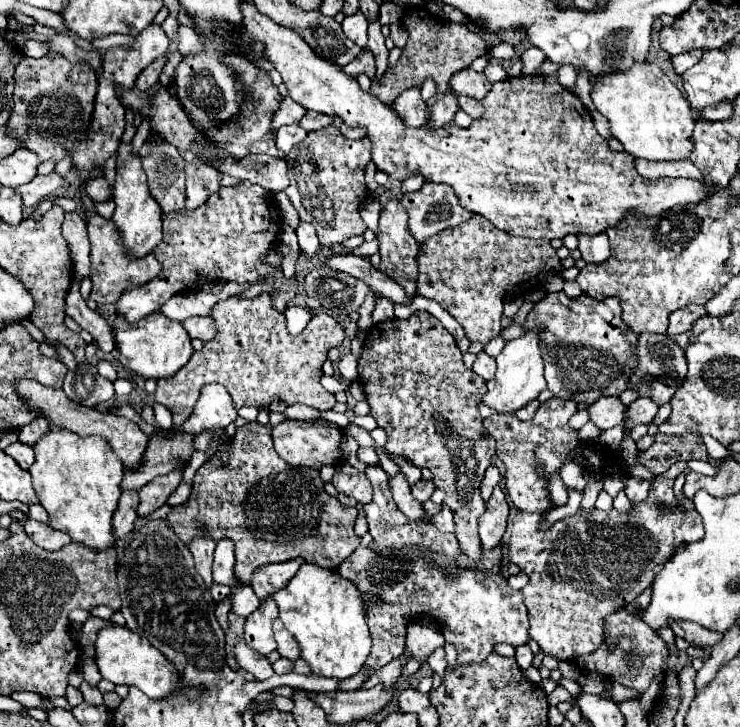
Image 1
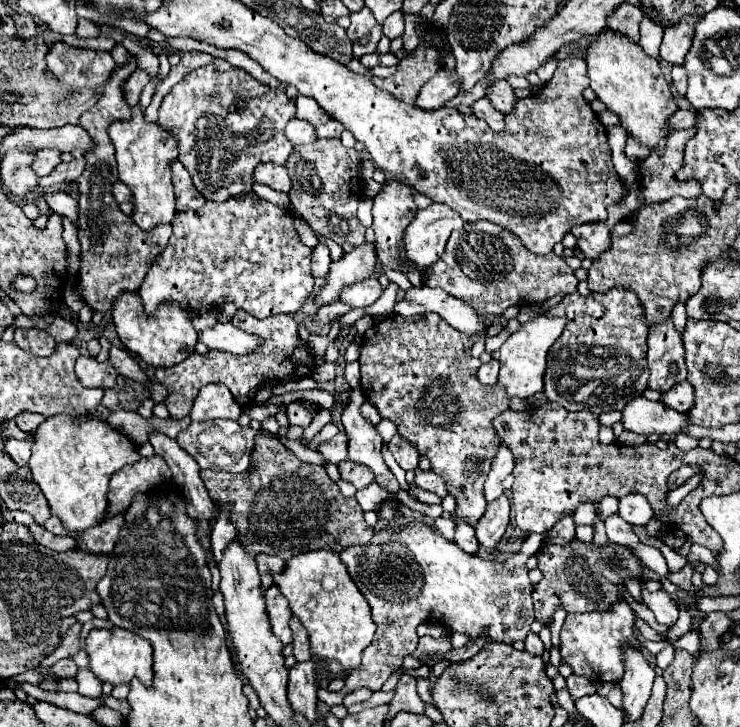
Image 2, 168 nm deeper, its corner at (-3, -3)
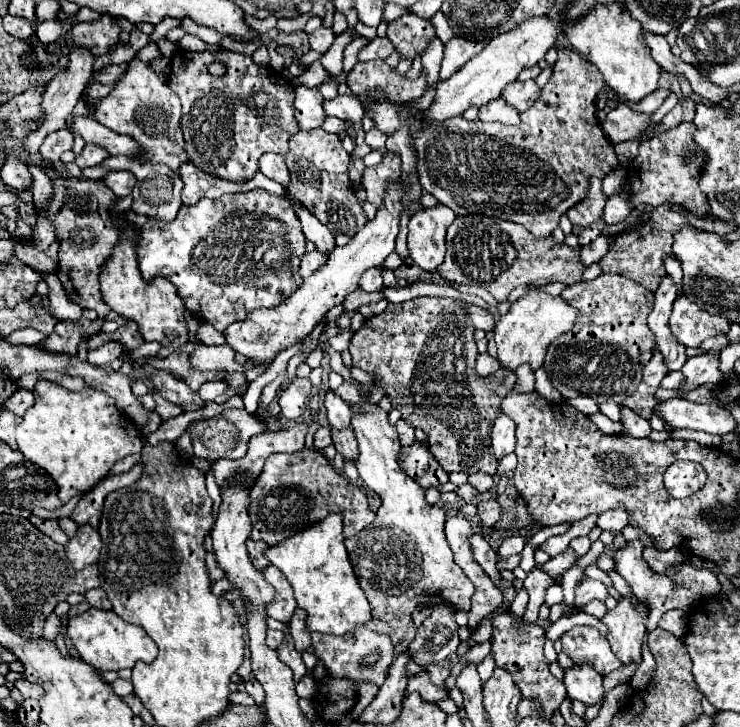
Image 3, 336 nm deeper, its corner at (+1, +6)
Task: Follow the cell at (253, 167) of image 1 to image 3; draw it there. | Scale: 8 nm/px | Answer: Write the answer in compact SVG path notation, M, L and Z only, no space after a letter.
M264 154L260 158L260 172L272 180L276 180L282 186L290 184L290 172L286 168L284 156L280 154Z

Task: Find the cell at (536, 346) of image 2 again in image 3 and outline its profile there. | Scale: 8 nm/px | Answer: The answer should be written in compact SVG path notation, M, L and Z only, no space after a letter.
M530 286L528 292L510 306L508 314L502 316L494 328L494 340L496 340L500 364L510 370L520 364L530 364L532 370L540 368L544 364L548 344L556 336L568 332L574 326L576 312L578 310L574 310L574 306L570 306L560 296L550 296L536 286Z

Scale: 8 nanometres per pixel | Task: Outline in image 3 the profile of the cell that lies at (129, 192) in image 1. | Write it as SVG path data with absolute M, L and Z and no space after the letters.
M138 58L130 60L126 74L122 74L122 78L114 82L112 92L106 98L98 100L94 108L94 118L114 132L132 136L144 148L144 156L148 158L148 162L164 162L172 170L188 162L180 130L178 96L166 86L164 78L158 78L148 62L142 62Z

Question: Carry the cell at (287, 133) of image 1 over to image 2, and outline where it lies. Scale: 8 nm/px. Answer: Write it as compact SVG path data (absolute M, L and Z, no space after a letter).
M292 119L286 125L286 137L292 145L304 145L304 143L312 143L316 139L316 131L310 123L304 123L300 119Z

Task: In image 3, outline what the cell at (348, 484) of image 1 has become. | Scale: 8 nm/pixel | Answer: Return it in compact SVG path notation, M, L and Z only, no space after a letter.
M332 428L332 440L334 440L336 450L340 454L344 454L346 460L354 460L358 456L358 442L356 442L354 432L350 428L346 428L346 430Z

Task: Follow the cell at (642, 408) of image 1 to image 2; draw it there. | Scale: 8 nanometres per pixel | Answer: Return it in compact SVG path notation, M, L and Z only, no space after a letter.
M682 381L678 383L676 387L672 387L670 391L666 391L662 397L660 397L662 403L666 403L668 407L676 409L676 411L682 411L686 413L690 407L692 407L692 401L694 401L694 389L690 383Z

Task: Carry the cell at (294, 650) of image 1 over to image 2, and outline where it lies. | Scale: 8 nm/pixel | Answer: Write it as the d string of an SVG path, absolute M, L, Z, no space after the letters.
M292 617L290 621L290 629L292 629L292 647L294 647L294 659L300 663L300 661L308 661L312 655L310 655L310 643L308 643L308 635L306 635L306 629L302 627L302 623Z

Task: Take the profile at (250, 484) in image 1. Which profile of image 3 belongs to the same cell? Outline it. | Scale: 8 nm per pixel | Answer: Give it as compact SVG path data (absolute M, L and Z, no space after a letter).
M300 450L294 454L272 454L256 484L252 486L250 496L250 518L252 518L252 540L264 540L274 546L288 536L300 532L312 522L326 518L332 512L344 516L344 536L350 538L358 534L362 528L374 522L374 512L368 506L366 494L350 484L344 476L340 476L330 460L318 450Z

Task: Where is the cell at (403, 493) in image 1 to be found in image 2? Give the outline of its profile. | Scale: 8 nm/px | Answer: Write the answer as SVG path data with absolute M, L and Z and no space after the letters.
M438 517L438 519L434 519L434 527L438 529L438 533L444 539L452 541L452 537L454 537L454 519L442 519L442 517Z

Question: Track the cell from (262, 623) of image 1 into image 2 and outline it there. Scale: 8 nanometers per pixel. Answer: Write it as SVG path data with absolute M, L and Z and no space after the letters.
M272 585L270 589L266 589L264 597L266 597L266 611L268 611L268 619L270 619L274 635L284 645L292 643L292 631L288 627L288 621L290 621L292 613L288 609L288 601L284 599L284 595L280 593L280 589L276 585Z

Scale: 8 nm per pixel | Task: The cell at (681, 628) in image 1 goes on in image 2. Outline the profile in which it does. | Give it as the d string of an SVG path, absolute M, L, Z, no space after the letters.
M642 589L642 599L652 609L652 613L656 615L656 621L660 625L672 627L678 621L678 603L662 589L656 593L648 593L646 589Z

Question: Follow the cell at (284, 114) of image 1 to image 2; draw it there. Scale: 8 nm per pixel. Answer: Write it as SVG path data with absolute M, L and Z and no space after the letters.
M298 95L298 99L296 99L296 119L308 121L310 125L320 127L320 125L324 125L324 123L330 121L330 115L324 113L322 107L314 99Z

